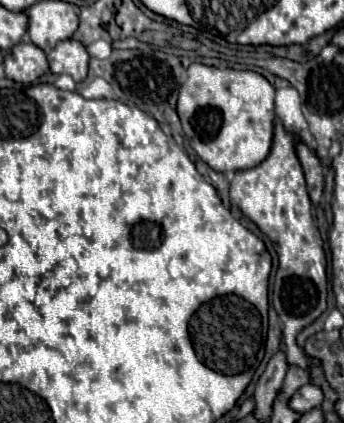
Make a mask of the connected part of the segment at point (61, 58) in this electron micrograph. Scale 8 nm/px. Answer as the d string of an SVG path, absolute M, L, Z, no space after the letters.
M74 38L56 44L56 48L48 54L50 70L54 74L68 74L74 78L74 82L86 80L88 60L90 60L88 50Z

